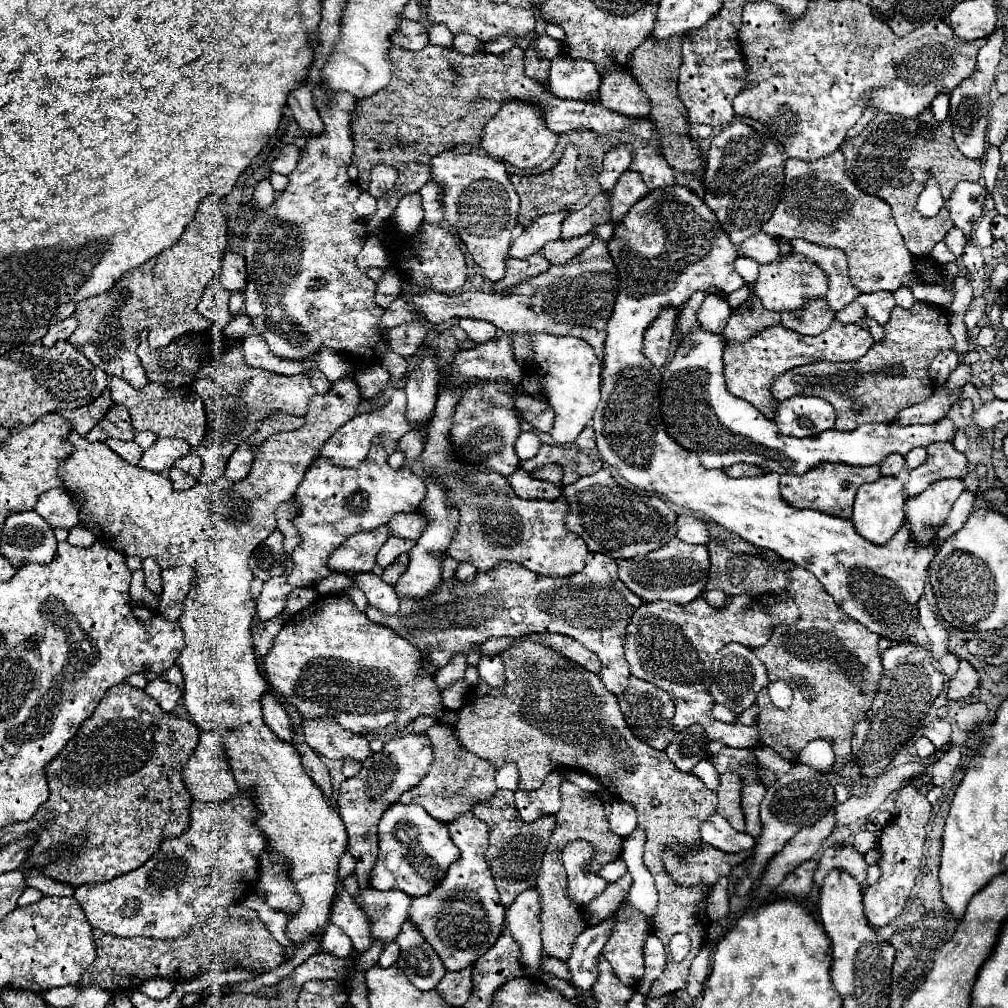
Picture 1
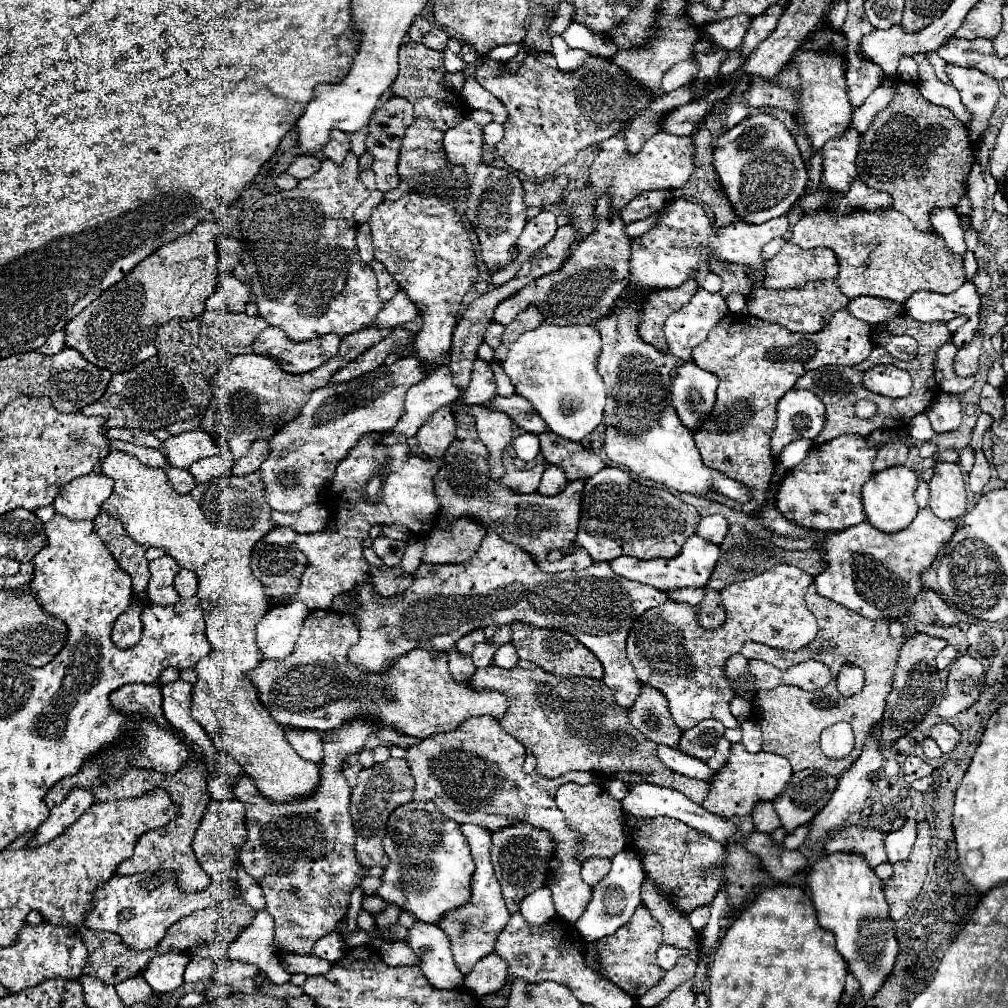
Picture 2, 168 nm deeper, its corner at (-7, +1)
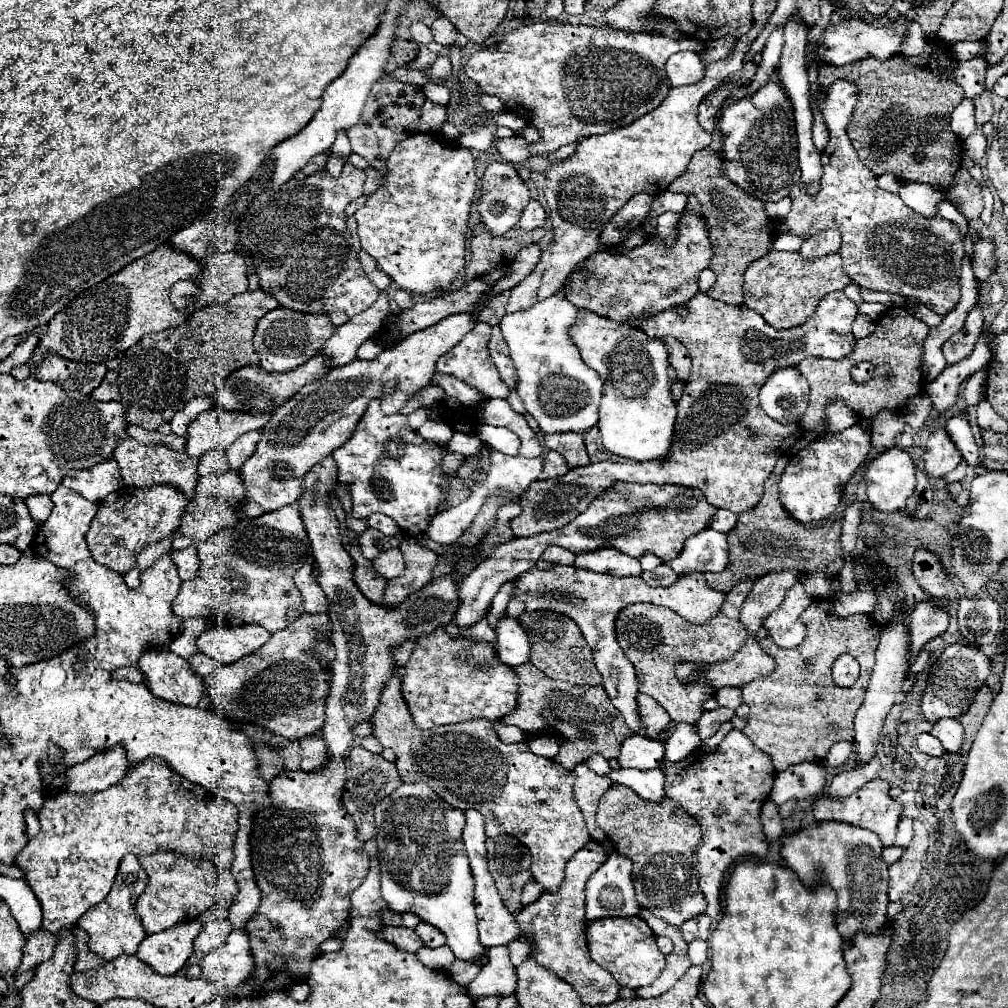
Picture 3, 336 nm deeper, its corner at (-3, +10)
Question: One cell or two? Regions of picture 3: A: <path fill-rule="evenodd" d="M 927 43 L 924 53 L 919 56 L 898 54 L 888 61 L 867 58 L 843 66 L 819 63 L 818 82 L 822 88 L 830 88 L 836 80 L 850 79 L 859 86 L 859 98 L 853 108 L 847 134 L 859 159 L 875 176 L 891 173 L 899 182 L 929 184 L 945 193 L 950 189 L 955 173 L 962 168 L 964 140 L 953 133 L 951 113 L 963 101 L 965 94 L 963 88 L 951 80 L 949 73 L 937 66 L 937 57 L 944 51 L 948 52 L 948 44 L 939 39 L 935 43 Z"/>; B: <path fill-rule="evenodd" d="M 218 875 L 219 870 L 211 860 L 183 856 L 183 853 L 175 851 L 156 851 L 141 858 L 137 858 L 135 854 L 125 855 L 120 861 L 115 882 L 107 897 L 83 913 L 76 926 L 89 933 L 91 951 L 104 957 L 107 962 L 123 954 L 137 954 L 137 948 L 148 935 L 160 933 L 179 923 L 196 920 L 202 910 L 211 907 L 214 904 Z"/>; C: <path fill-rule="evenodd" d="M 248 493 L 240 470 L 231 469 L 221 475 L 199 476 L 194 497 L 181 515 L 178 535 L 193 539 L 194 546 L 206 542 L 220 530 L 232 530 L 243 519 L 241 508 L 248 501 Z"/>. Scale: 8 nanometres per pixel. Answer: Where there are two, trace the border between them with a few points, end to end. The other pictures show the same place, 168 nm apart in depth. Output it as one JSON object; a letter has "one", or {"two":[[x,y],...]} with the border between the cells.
{"A":"one","B":{"two":[[139,858],[140,867],[147,876],[147,885],[134,903],[134,911],[148,934]]},"C":"one"}

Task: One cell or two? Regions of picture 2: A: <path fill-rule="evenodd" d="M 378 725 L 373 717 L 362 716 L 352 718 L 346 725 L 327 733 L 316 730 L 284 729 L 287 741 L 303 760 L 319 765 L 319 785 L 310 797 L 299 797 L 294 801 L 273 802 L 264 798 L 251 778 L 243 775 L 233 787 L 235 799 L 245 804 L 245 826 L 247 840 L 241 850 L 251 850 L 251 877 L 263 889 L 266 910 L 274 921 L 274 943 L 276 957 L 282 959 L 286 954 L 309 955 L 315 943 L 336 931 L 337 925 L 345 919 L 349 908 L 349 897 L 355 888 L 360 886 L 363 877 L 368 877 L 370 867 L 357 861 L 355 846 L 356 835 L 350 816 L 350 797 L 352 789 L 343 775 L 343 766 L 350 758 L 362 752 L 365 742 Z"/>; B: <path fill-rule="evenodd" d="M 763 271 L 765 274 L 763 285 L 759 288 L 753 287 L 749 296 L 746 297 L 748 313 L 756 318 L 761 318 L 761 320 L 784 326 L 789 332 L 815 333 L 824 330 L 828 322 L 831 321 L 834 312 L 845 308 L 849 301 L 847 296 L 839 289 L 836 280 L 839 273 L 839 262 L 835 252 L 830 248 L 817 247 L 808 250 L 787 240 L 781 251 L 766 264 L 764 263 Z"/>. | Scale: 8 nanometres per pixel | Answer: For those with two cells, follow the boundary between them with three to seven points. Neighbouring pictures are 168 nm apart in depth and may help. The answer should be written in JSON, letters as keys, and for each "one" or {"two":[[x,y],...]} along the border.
{"A":{"two":[[323,734],[321,736],[323,756],[319,765]]},"B":{"two":[[835,279],[810,280],[795,288],[781,291],[761,286]]}}

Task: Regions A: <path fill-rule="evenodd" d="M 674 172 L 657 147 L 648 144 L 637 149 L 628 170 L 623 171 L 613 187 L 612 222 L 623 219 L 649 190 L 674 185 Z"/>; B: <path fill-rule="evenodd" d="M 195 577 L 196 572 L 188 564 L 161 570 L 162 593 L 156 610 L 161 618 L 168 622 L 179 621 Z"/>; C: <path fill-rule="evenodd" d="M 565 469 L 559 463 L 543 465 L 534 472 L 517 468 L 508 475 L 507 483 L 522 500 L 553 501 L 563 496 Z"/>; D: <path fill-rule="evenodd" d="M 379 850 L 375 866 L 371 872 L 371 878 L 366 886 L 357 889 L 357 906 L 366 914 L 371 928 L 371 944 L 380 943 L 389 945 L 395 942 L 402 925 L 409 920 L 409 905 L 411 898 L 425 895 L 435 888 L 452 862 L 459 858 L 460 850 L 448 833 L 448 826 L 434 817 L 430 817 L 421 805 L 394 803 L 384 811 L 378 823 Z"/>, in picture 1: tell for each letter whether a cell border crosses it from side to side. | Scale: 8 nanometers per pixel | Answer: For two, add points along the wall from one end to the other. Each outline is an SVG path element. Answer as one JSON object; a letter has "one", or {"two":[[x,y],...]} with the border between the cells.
{"A":{"two":[[629,167],[640,176],[649,189]]},"B":"one","C":{"two":[[530,473],[546,480],[561,488]]},"D":{"two":[[368,882],[376,889],[400,889],[411,897]]}}

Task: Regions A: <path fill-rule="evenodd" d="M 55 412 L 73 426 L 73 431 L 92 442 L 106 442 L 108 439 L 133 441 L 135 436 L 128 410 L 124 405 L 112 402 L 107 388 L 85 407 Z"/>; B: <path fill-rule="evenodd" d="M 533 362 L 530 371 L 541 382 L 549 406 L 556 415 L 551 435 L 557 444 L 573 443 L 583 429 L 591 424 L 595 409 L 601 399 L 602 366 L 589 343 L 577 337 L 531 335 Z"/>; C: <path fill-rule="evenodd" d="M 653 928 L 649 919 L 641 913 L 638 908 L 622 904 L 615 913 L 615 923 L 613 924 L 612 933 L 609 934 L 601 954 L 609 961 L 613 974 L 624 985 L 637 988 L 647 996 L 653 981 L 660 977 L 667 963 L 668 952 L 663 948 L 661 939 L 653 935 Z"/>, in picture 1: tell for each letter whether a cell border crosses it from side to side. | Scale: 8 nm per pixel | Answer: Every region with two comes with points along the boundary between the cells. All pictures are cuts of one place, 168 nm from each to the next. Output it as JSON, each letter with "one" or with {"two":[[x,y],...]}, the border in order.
{"A":{"two":[[113,403],[99,420],[84,435]]},"B":"one","C":{"two":[[651,932],[644,940],[642,946],[644,972],[638,983],[638,988]]}}

